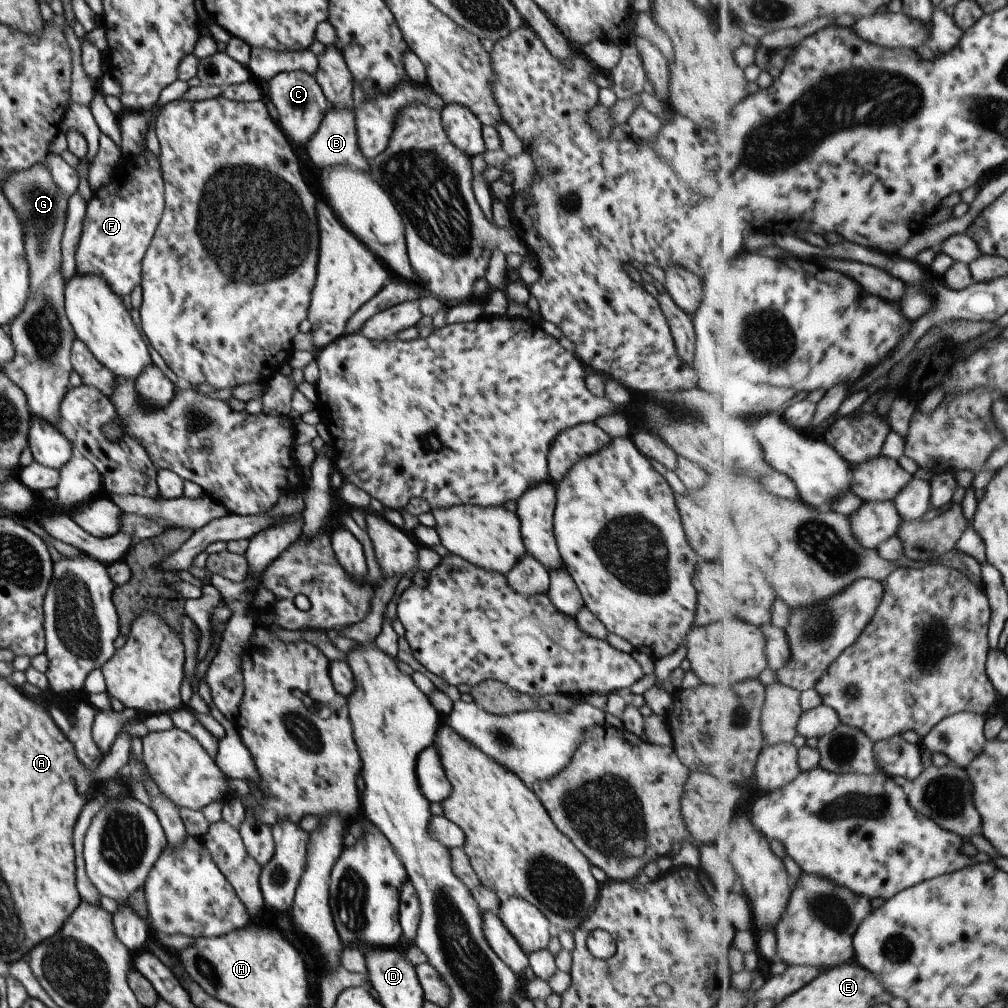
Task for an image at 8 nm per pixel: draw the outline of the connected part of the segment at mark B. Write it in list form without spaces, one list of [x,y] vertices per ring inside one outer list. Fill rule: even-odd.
[[[330,104],[330,108],[321,120],[319,129],[307,142],[303,156],[314,162],[320,169],[344,165],[359,171],[369,172],[369,161],[362,154],[358,144],[354,109]]]

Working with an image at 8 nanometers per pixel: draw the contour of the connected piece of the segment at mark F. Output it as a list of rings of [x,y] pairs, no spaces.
[[[123,155],[114,167],[110,182],[94,192],[87,202],[80,246],[76,250],[76,275],[102,275],[121,297],[130,294],[143,277],[142,261],[151,245],[163,210],[163,176],[154,163],[140,168],[137,159]]]

